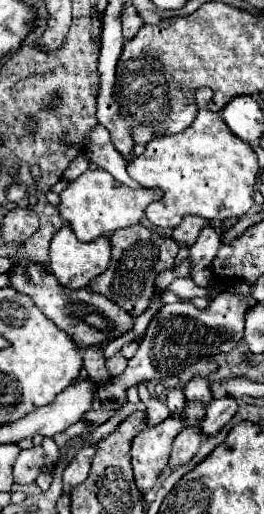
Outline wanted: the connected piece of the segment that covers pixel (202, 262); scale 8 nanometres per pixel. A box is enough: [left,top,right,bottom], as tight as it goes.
[191,218,237,286]

